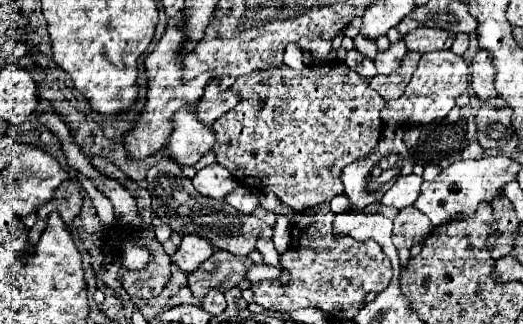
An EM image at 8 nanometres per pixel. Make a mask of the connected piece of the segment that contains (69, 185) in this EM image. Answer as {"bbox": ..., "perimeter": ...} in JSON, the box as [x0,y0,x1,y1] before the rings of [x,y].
{"bbox":[30,179,82,241],"perimeter":[[[66,179],[64,183],[58,185],[58,189],[54,191],[54,197],[36,211],[38,221],[30,229],[30,239],[38,241],[38,237],[46,229],[48,213],[58,211],[62,221],[68,225],[80,213],[80,209],[82,209],[82,187],[80,187],[80,183],[76,179]]]}

